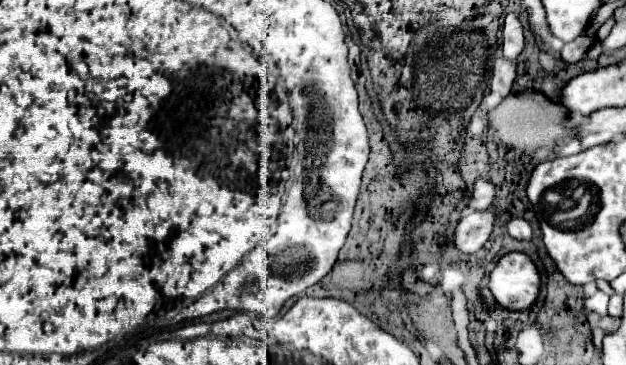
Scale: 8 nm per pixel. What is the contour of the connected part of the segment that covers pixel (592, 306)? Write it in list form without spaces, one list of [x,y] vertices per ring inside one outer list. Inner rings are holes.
[[[598,291],[596,295],[588,297],[586,303],[584,303],[586,313],[596,311],[596,313],[600,313],[600,315],[606,315],[606,311],[608,311],[608,299],[610,299],[610,297],[608,297],[604,291]]]

